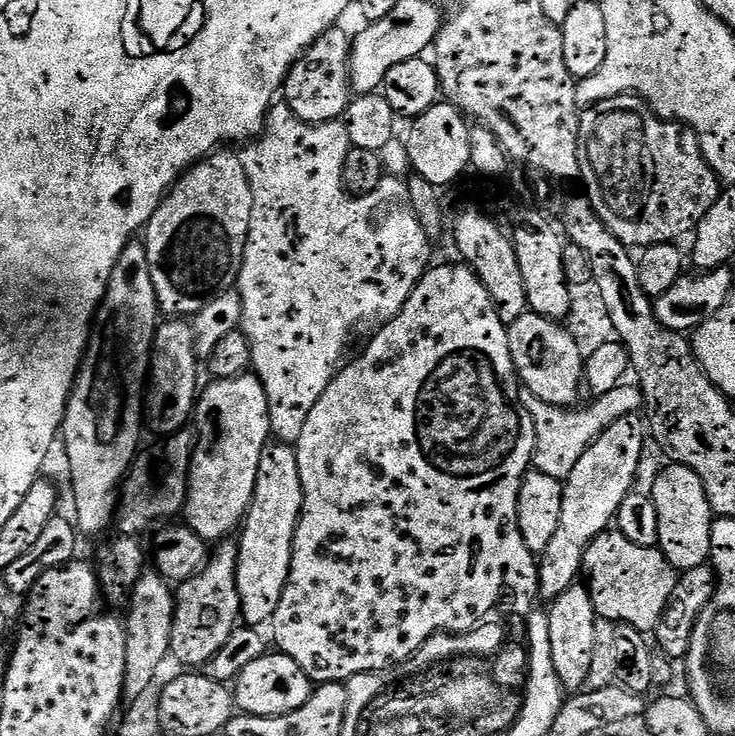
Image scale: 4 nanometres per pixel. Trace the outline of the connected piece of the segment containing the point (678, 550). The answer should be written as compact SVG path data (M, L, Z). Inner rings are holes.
M683 466L673 467L673 472L664 476L664 484L656 480L652 484L650 497L654 506L662 514L657 518L659 549L677 570L697 568L708 564L712 555L712 522L714 513L702 478L694 470Z

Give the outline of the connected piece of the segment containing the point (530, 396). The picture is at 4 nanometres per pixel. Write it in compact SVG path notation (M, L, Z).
M621 384L610 392L595 397L592 404L584 410L573 409L572 418L567 409L559 405L544 403L529 387L520 386L518 400L526 406L527 413L535 424L535 454L533 469L540 473L549 474L555 480L564 482L576 468L581 456L610 425L615 421L635 415L636 411L645 407L643 389L637 385Z

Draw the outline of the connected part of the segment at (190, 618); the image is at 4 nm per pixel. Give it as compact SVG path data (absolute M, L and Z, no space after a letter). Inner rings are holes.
M224 542L215 549L214 555L205 564L204 569L198 575L187 580L185 584L175 589L175 612L172 624L171 655L180 664L189 664L189 669L196 670L212 660L227 644L227 640L238 627L238 621L242 616L240 607L240 586L238 583L238 548L235 543Z

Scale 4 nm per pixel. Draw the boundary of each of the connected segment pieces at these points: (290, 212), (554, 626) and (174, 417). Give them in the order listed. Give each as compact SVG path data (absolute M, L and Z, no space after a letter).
M276 102L268 110L268 118L263 132L251 142L245 143L243 148L244 152L241 151L239 157L246 170L250 190L254 194L254 206L250 214L250 234L246 238L246 250L242 258L238 281L238 291L244 306L242 331L244 337L250 342L254 374L264 383L272 422L272 436L277 441L295 445L296 440L302 434L302 428L306 426L306 420L310 418L310 410L314 410L314 406L322 398L326 386L330 386L330 382L341 367L342 361L345 359L345 357L343 358L344 347L347 346L352 331L362 327L363 324L383 326L399 314L402 306L415 290L416 283L424 277L424 273L433 263L432 250L434 248L429 243L426 231L419 224L415 213L412 212L411 205L405 202L406 195L403 187L391 188L388 182L384 182L369 196L356 196L345 188L344 167L350 143L347 126L344 122L332 120L329 124L307 124L302 122L302 118L293 114L288 104Z
M576 582L572 588L553 599L552 613L546 616L549 626L550 654L553 655L554 670L560 679L563 691L576 694L585 687L588 675L592 672L592 663L596 660L596 624L598 617L587 587Z
M168 318L157 327L156 340L152 343L150 361L150 387L146 392L146 416L163 434L175 434L193 419L198 387L196 388L196 362L193 325L184 318Z

